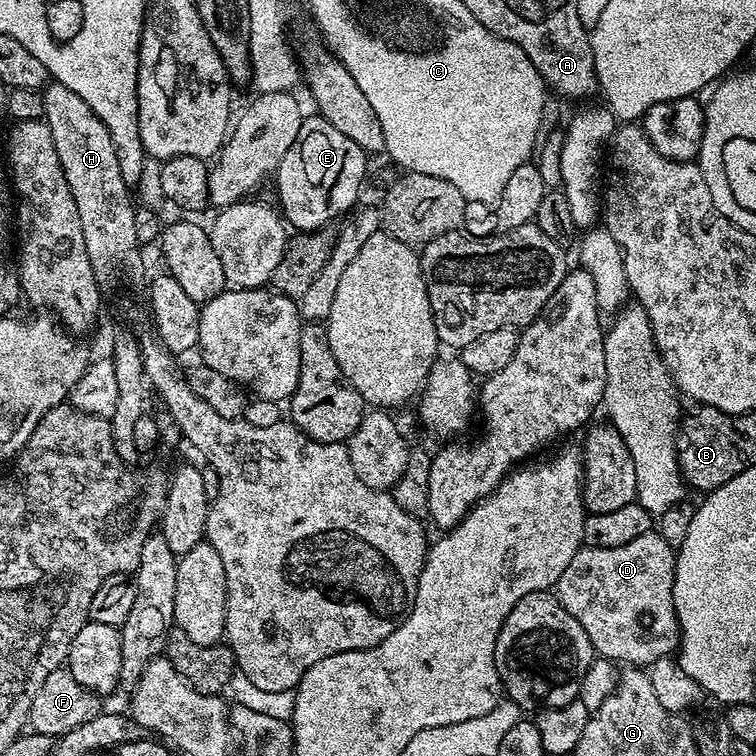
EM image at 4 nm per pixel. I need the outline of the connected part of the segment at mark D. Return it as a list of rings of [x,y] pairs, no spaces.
[[[653,530],[626,542],[626,546],[613,548],[581,547],[570,558],[570,566],[562,570],[556,580],[554,591],[559,596],[562,606],[578,618],[578,626],[586,630],[593,649],[603,659],[613,662],[621,660],[624,666],[648,666],[663,656],[677,651],[680,646],[680,619],[676,617],[674,606],[674,578],[676,577],[677,553],[659,534]]]

